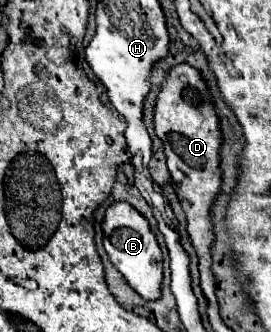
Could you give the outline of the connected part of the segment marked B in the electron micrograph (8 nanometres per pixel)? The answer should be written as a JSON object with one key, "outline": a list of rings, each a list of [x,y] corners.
{"outline":[[[112,202],[106,212],[104,212],[104,222],[102,222],[102,232],[104,232],[104,248],[110,258],[110,262],[122,272],[126,282],[130,284],[132,290],[136,290],[142,298],[146,300],[156,300],[160,298],[160,284],[162,284],[162,252],[156,242],[156,236],[152,234],[148,220],[132,208],[128,202]]]}

